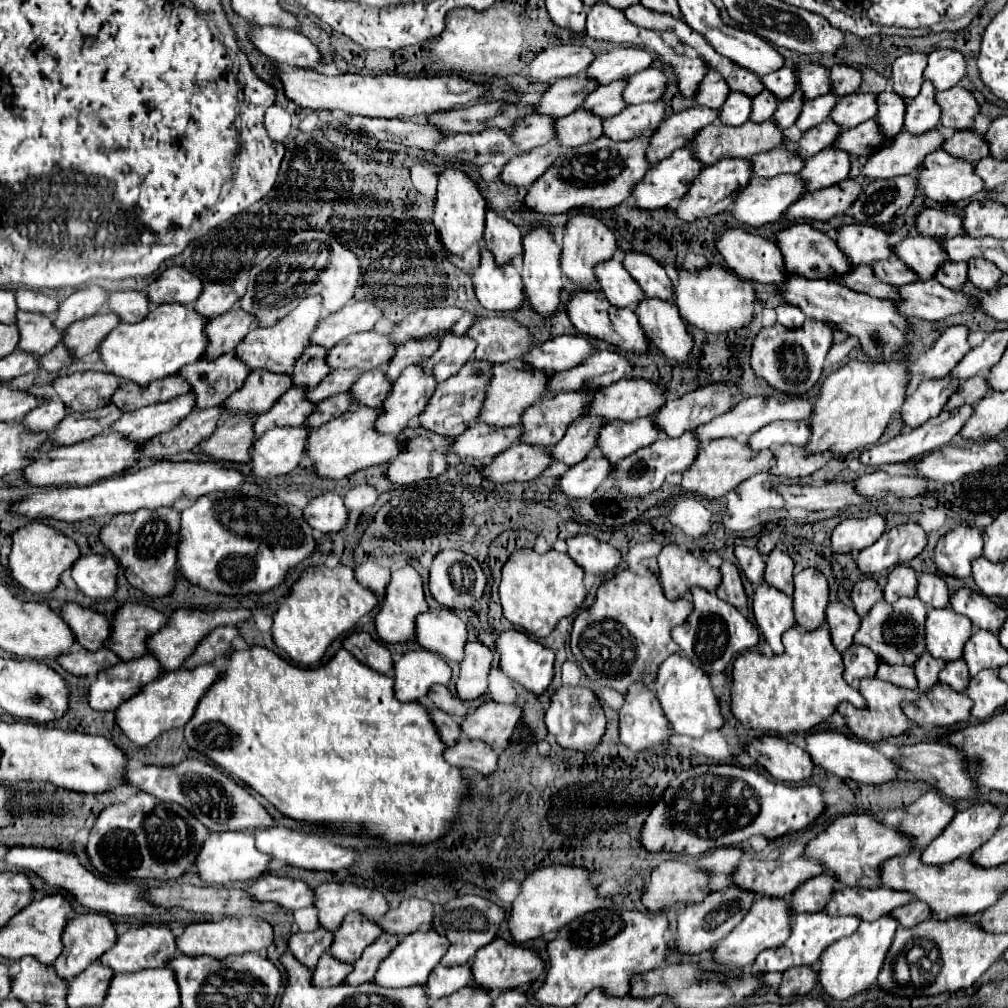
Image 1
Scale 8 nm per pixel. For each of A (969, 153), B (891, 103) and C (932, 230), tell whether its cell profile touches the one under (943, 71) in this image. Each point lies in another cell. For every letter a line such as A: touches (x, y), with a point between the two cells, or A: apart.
A: apart
B: apart
C: apart

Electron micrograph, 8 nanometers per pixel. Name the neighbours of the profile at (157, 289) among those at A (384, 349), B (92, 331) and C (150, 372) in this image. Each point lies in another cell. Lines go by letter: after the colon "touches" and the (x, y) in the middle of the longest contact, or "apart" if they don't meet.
A: apart
B: apart
C: touches (178, 302)

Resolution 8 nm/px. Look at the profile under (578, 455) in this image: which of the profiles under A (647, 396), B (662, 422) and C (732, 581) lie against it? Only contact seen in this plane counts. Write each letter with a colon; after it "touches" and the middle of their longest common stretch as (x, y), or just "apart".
A: touches (597, 416)
B: apart
C: apart

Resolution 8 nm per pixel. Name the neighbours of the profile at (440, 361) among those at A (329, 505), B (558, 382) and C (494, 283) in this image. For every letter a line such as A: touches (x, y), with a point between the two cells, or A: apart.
A: apart
B: apart
C: apart

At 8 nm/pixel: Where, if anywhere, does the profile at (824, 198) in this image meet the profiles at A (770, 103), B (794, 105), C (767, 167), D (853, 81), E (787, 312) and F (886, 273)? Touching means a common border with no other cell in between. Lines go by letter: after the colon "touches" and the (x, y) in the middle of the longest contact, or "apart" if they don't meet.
A: apart
B: apart
C: apart
D: apart
E: apart
F: apart

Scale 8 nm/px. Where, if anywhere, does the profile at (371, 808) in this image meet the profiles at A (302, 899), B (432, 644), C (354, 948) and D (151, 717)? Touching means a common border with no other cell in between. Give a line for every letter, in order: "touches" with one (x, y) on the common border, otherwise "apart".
A: apart
B: apart
C: apart
D: touches (201, 698)

